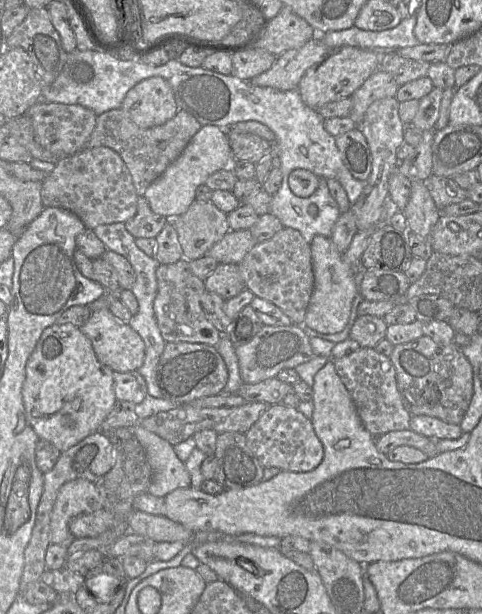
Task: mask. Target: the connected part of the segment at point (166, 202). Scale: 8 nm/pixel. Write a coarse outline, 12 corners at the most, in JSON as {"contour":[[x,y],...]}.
{"contour":[[204,125],[147,187],[154,213],[173,220],[196,189],[234,159],[227,131]]}

